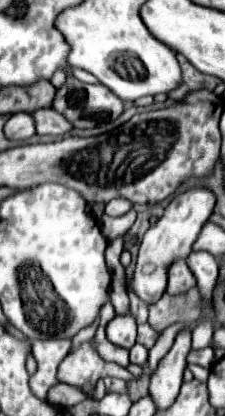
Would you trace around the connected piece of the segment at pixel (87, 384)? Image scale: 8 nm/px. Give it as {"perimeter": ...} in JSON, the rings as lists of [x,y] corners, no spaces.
{"perimeter":[[[92,342],[82,344],[76,352],[68,354],[62,360],[62,364],[58,366],[58,382],[78,388],[88,398],[92,398],[98,380],[102,380],[106,376],[116,376],[126,382],[134,380],[134,376],[128,374],[126,368],[112,364],[112,362],[104,362],[98,356],[98,352],[94,350]]]}

